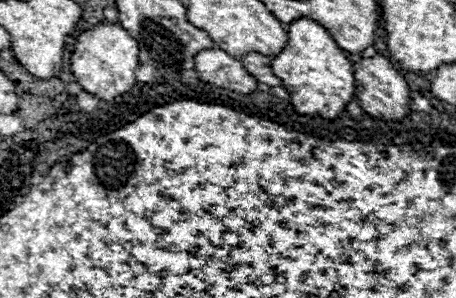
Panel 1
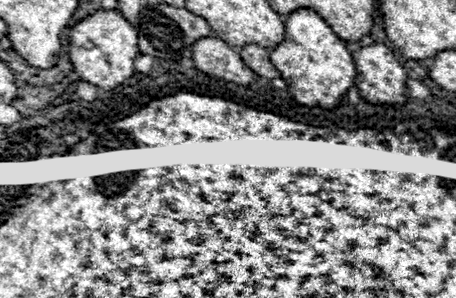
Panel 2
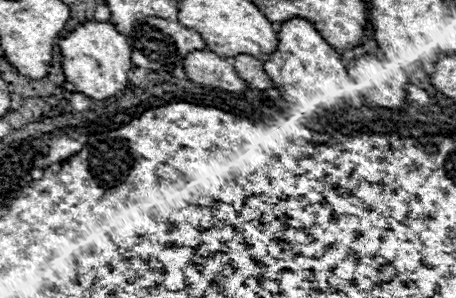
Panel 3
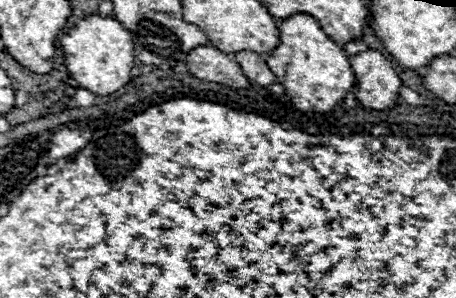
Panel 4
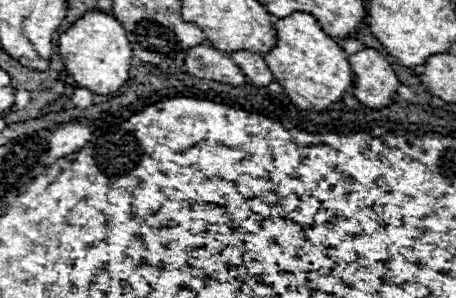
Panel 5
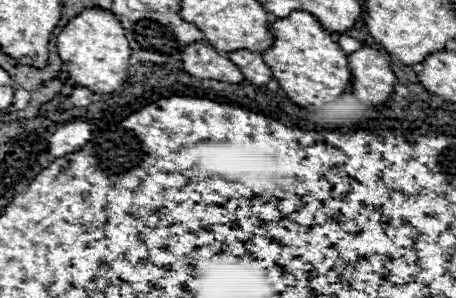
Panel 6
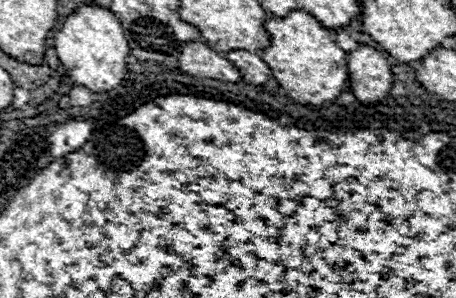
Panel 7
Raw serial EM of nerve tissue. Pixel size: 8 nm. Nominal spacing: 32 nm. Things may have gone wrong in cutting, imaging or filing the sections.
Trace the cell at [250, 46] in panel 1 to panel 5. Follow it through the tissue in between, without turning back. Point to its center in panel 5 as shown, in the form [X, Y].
[233, 21]

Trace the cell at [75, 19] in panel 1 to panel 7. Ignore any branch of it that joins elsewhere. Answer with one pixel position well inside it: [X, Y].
[19, 23]

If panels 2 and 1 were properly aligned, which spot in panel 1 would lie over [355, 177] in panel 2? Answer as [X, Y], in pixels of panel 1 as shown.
[355, 167]

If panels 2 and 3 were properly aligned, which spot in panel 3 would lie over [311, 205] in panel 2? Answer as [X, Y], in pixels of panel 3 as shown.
[316, 191]

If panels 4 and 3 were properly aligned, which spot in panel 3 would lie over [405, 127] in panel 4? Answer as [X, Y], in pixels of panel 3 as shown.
[410, 124]

